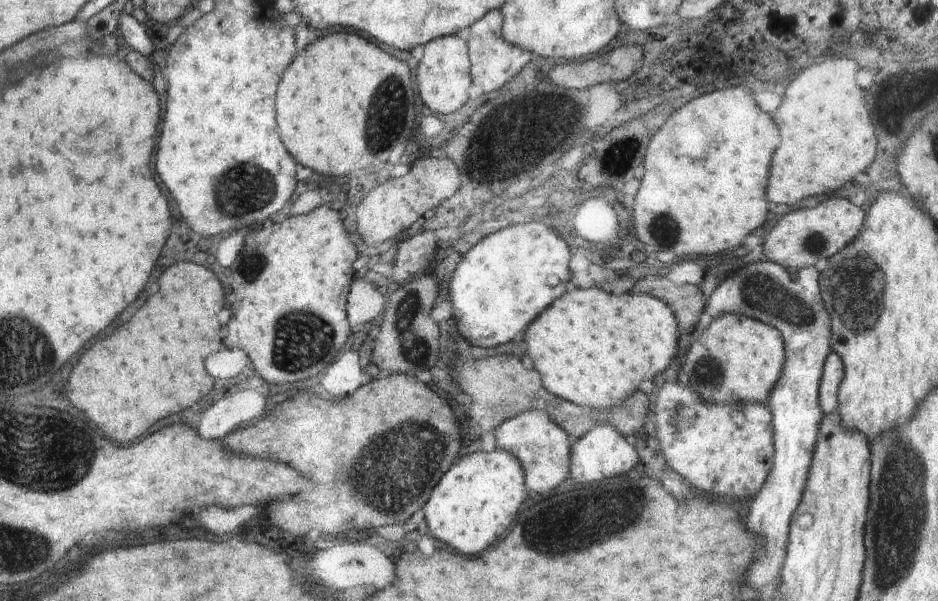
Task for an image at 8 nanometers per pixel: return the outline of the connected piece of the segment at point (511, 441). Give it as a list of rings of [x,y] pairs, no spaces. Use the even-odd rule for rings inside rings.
[[[524,411],[495,430],[496,446],[510,451],[524,469],[525,485],[536,494],[548,494],[568,478],[572,438],[544,411]]]

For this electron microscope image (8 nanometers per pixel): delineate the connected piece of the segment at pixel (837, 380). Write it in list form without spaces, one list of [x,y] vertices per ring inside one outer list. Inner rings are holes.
[[[834,351],[826,357],[819,386],[819,405],[825,415],[836,412],[838,389],[844,376],[843,360]]]

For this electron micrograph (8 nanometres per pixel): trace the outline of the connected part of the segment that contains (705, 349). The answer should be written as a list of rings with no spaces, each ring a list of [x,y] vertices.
[[[722,313],[686,352],[682,370],[689,386],[708,405],[762,403],[780,378],[785,363],[783,336],[777,328],[746,315]]]

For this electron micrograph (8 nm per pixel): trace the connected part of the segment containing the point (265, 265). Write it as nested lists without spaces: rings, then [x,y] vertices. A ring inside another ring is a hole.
[[[328,204],[313,208],[310,212],[292,215],[284,220],[278,230],[268,234],[266,250],[254,250],[252,260],[238,258],[234,272],[234,286],[240,298],[240,312],[234,314],[226,326],[224,344],[230,346],[230,330],[234,330],[236,348],[244,350],[258,374],[270,384],[294,384],[314,378],[328,364],[334,362],[340,348],[350,336],[350,324],[346,320],[346,296],[352,282],[352,263],[359,257],[356,246],[348,238],[343,219],[337,210]],[[244,262],[242,272],[238,264]]]

